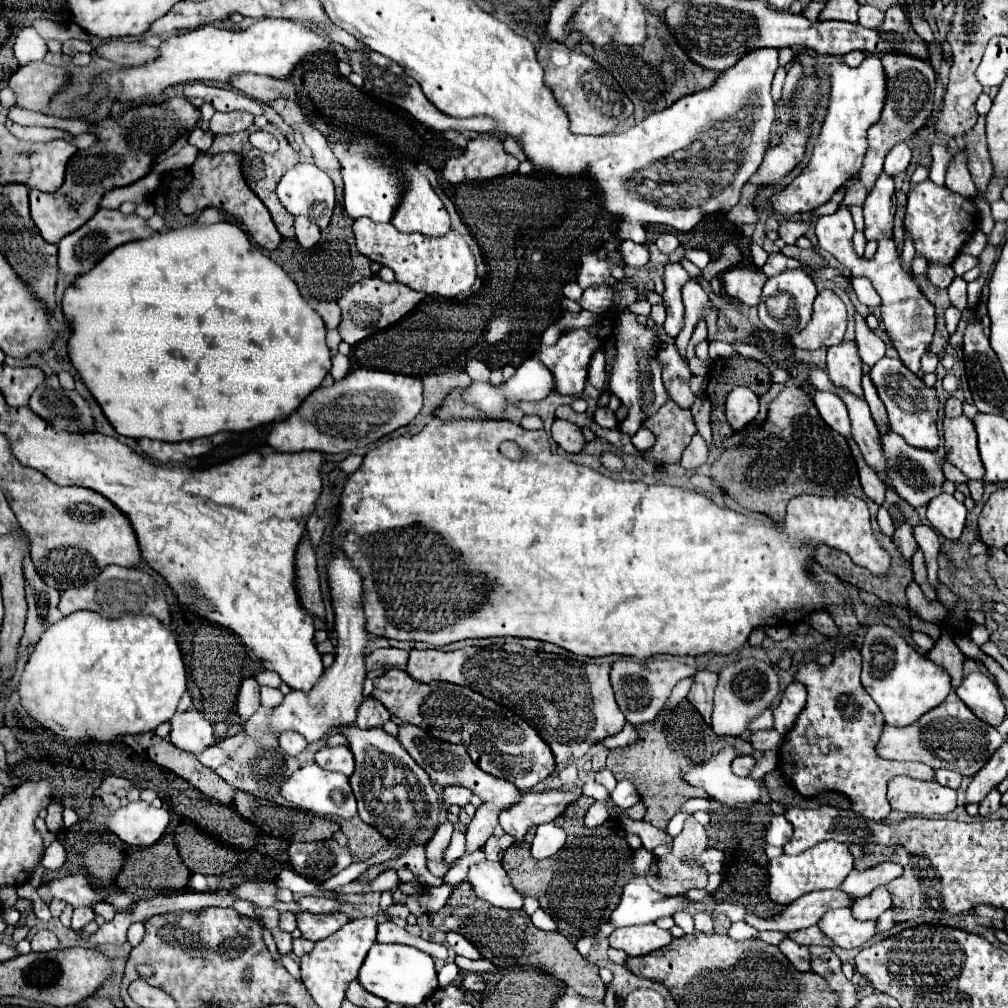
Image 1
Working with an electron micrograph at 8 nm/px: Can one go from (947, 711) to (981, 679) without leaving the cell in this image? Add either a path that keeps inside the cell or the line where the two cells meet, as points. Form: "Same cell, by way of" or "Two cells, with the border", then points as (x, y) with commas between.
Two cells, with the border (956, 690), (959, 699), (981, 721), (996, 727)

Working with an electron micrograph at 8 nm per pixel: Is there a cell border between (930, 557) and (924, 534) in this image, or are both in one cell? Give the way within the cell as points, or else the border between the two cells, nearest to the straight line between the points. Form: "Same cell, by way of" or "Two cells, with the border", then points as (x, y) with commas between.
Same cell, by way of (929, 546)

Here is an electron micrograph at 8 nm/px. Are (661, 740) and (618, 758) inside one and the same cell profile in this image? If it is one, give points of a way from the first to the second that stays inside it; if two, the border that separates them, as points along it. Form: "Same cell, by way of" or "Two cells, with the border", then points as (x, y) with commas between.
Same cell, by way of (635, 754), (621, 757)

